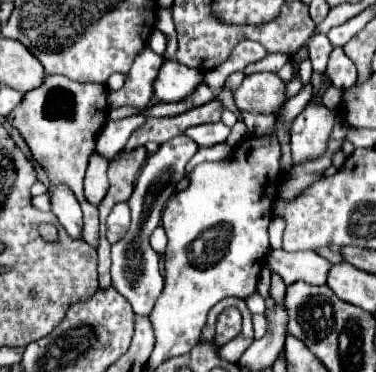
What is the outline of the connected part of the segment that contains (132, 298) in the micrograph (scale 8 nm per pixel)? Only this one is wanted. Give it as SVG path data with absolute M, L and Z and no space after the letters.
M178 135L166 143L160 145L160 151L150 155L142 167L142 173L136 181L134 193L128 199L128 205L132 209L132 225L126 231L126 235L112 243L112 285L116 285L116 291L130 301L134 313L150 315L154 307L154 299L158 297L158 291L162 289L162 273L160 273L160 257L150 245L152 231L160 225L162 209L166 207L170 195L174 193L174 185L182 179L186 163L192 159L192 155L200 149L198 143L192 139L186 139L184 135Z

